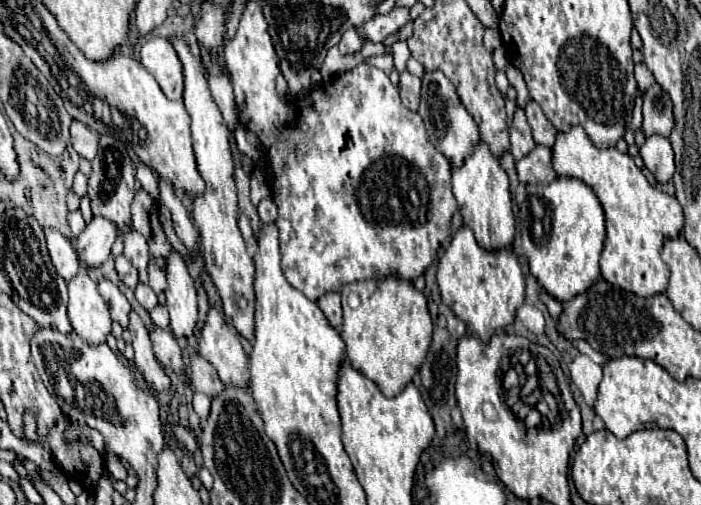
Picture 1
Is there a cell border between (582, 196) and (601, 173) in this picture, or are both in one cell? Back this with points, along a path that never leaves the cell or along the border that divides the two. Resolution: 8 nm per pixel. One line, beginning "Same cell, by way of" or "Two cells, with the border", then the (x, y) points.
Two cells, with the border (559, 176), (582, 180), (584, 184), (594, 189), (604, 209), (606, 239), (599, 263), (601, 274)

